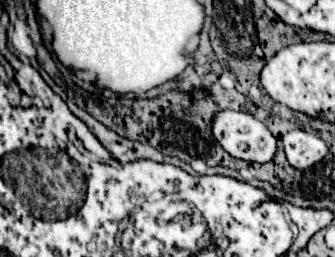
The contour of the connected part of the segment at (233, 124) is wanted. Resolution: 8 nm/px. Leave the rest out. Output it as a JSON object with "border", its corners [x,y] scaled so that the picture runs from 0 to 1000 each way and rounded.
{"border":[[[666,424],[642,440],[636,525],[684,603],[725,626],[797,634],[827,580],[827,541],[809,510],[773,463],[725,432]]]}

